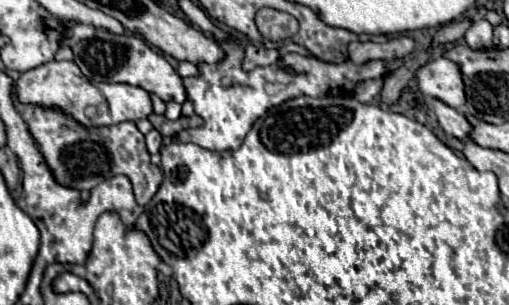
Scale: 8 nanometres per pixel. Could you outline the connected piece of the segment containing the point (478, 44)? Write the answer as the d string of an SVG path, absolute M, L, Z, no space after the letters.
M486 19L474 21L468 27L464 39L472 49L490 49L492 47L492 25Z

